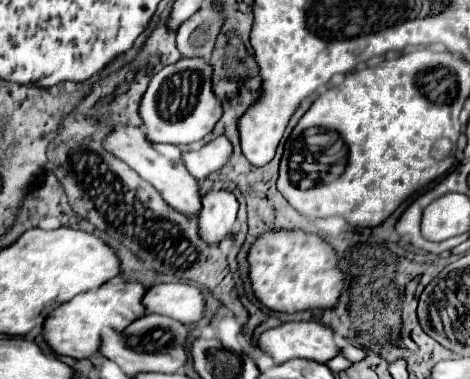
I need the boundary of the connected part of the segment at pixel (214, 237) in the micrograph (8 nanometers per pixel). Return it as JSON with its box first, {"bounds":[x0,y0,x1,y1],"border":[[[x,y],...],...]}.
{"bounds":[198,190,238,246],"border":[[[212,190],[202,200],[198,216],[198,236],[208,246],[218,246],[224,236],[232,234],[236,224],[238,200],[228,190]]]}

